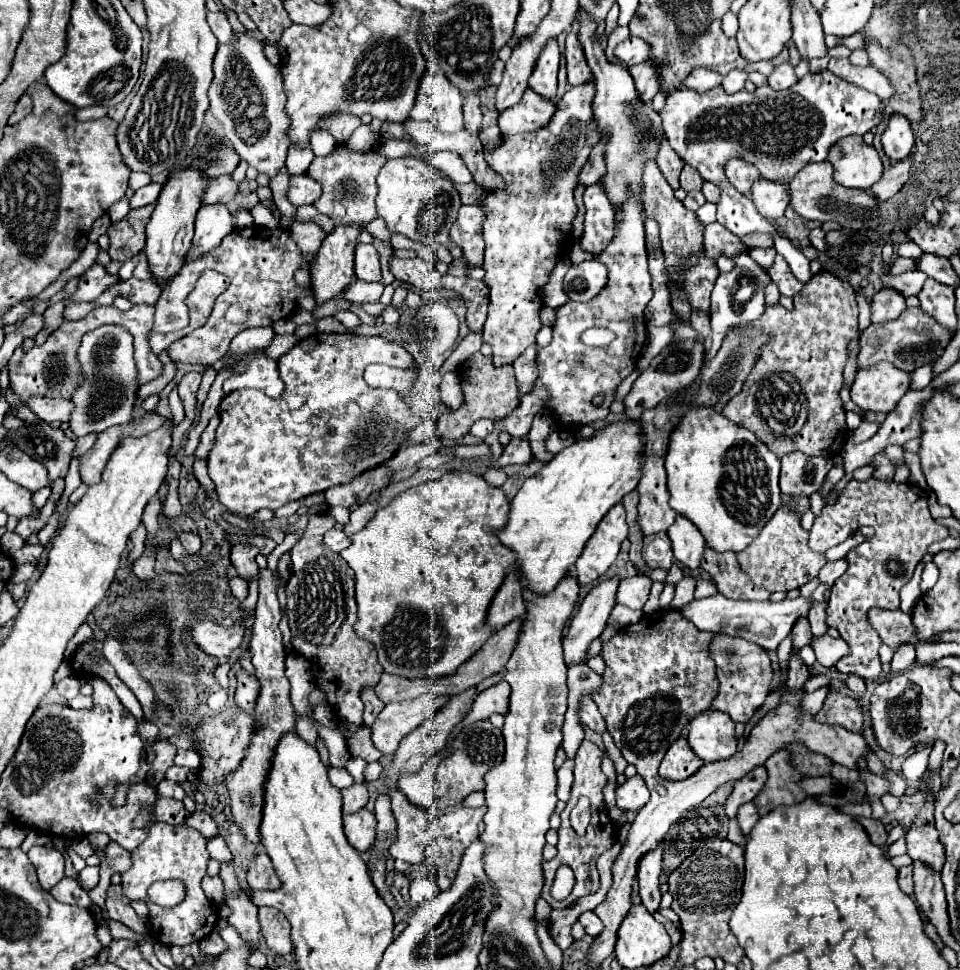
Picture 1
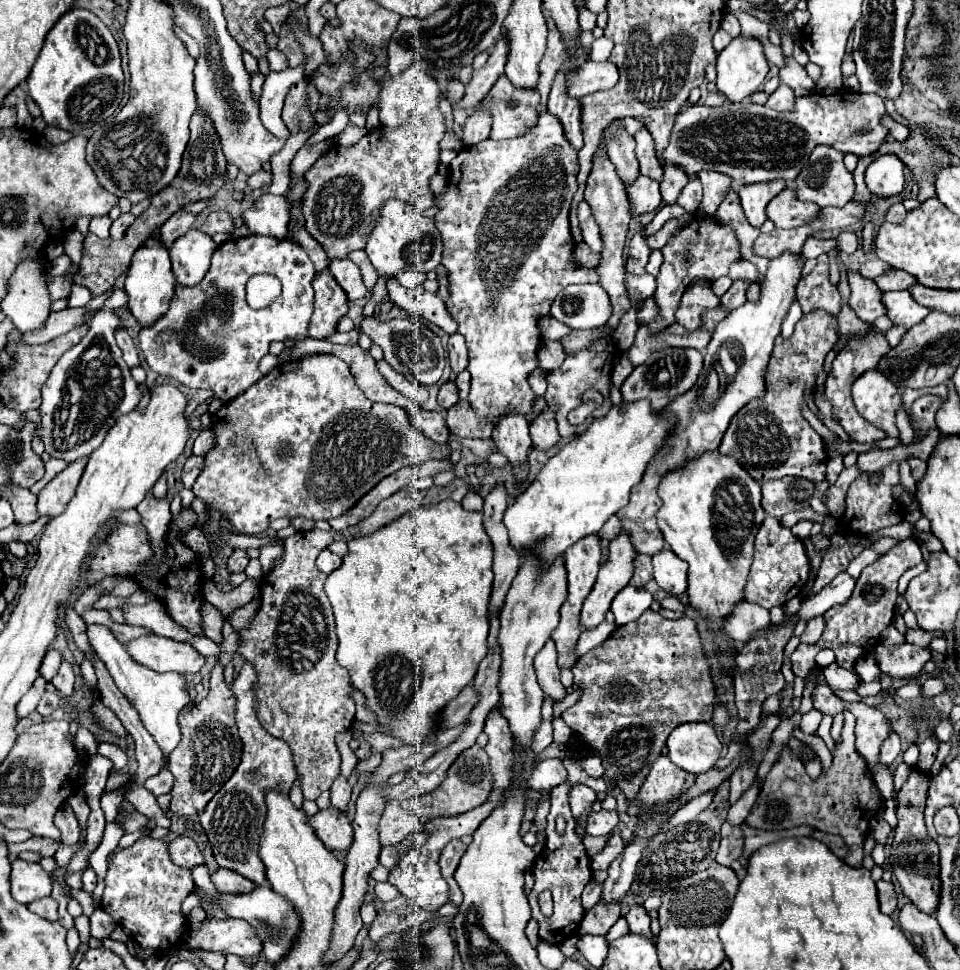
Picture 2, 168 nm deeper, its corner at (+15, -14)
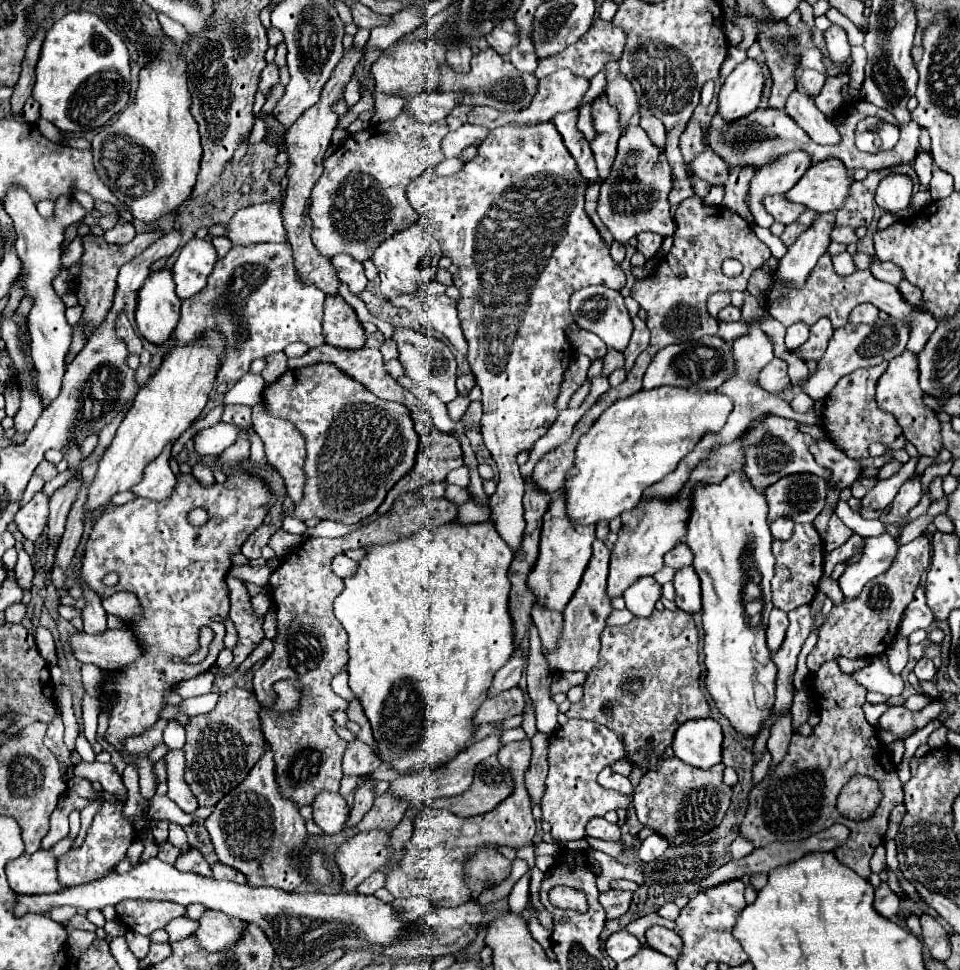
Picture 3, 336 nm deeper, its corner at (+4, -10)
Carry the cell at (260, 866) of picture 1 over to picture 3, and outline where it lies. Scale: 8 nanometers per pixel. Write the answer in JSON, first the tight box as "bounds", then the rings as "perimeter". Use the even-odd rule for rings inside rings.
{"bounds":[212,862,246,884],"perimeter":[[[220,862],[212,864],[212,878],[216,878],[216,880],[232,880],[232,882],[238,882],[238,884],[246,882],[246,876],[242,872],[238,872],[238,870],[234,870],[234,868],[226,866],[226,864],[220,864]]]}

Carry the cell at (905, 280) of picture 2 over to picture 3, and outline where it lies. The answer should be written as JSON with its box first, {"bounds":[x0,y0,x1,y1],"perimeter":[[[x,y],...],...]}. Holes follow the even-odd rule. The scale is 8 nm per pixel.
{"bounds":[870,256,902,286],"perimeter":[[[872,256],[870,272],[872,272],[872,276],[876,276],[878,280],[888,282],[888,284],[894,284],[894,286],[898,286],[900,280],[902,280],[902,272],[900,272],[900,268],[896,268],[896,264],[892,264],[892,262],[882,262],[882,260],[878,260],[876,256]]]}

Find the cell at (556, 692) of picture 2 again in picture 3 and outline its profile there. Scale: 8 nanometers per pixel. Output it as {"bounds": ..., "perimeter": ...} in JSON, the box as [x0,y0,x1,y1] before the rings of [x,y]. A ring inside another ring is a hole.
{"bounds":[532,606,562,650],"perimeter":[[[532,606],[532,620],[540,632],[542,646],[552,650],[556,648],[556,640],[562,632],[562,612],[552,612],[548,608],[536,608]]]}

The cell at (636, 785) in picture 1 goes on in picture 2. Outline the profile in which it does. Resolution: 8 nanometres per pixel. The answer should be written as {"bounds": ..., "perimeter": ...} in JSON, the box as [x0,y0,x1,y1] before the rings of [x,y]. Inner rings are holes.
{"bounds":[587,810,619,836],"perimeter":[[[617,810],[591,812],[589,822],[587,822],[587,834],[591,834],[591,836],[607,836],[609,832],[613,832],[617,822],[619,822],[619,812]]]}

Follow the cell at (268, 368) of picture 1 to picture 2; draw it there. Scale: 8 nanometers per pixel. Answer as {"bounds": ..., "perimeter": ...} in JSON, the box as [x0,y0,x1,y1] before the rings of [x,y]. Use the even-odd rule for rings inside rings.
{"bounds":[139,236,315,402],"perimeter":[[[247,236],[235,240],[231,238],[219,244],[219,248],[213,254],[209,272],[197,286],[181,288],[181,284],[177,284],[167,314],[161,316],[161,320],[155,320],[151,326],[143,326],[139,330],[139,348],[143,350],[143,356],[153,372],[167,378],[175,378],[179,384],[187,388],[207,388],[216,394],[221,402],[229,402],[235,396],[243,394],[249,386],[253,386],[261,378],[257,362],[261,360],[261,356],[267,354],[269,344],[273,340],[283,342],[287,338],[295,340],[307,338],[307,324],[313,314],[313,288],[311,288],[313,276],[315,276],[313,262],[309,260],[307,252],[295,242],[277,240],[269,236]],[[255,274],[273,274],[281,280],[283,286],[281,296],[263,310],[253,310],[245,302],[245,284]],[[165,328],[173,332],[173,340],[161,348],[153,346],[153,336],[157,336]]]}

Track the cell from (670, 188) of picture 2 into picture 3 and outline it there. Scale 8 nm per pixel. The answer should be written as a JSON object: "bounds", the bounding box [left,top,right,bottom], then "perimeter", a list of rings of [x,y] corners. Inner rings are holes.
{"bounds":[680,118,706,164],"perimeter":[[[692,118],[692,120],[688,122],[688,126],[686,126],[686,130],[684,130],[682,138],[680,138],[680,146],[682,146],[684,160],[686,160],[688,164],[696,158],[696,154],[698,154],[702,148],[706,148],[706,144],[704,144],[704,132],[702,132],[702,126],[700,126],[700,122],[698,122],[696,118]]]}

